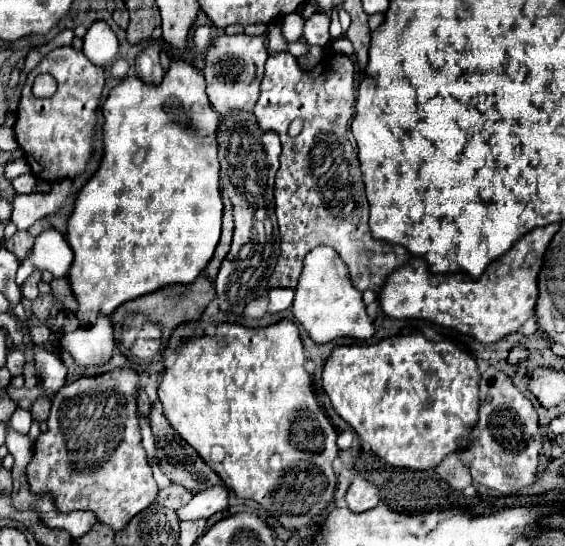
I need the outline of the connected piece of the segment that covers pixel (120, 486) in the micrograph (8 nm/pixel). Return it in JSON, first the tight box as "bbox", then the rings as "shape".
{"bbox":[27,370,157,530],"shape":[[[113,370],[111,374],[81,378],[65,386],[53,396],[51,414],[47,420],[47,432],[43,432],[33,444],[33,458],[27,466],[27,480],[33,494],[49,494],[59,512],[89,510],[97,516],[101,524],[113,530],[125,528],[125,524],[151,506],[157,496],[157,484],[153,480],[151,466],[147,464],[147,454],[141,444],[139,414],[137,414],[137,382],[139,376],[133,370]]]}

